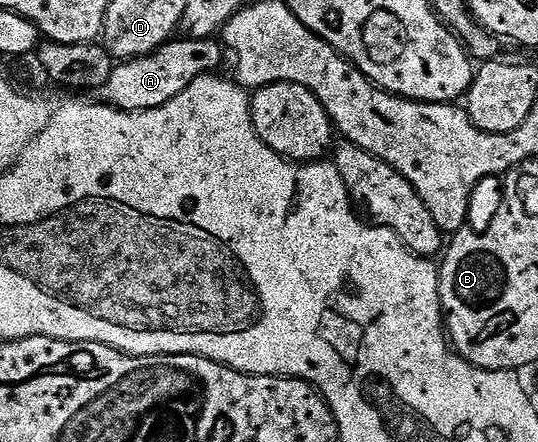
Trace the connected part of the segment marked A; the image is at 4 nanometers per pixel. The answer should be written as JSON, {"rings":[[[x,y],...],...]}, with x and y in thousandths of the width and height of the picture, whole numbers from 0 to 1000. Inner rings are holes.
{"rings":[[[320,86],[316,97],[299,102],[281,124],[216,140],[203,183],[191,197],[177,199],[173,215],[197,242],[216,242],[219,251],[275,251],[303,242],[329,210],[344,210],[359,183],[390,172],[414,143],[418,109],[413,95],[390,88]]]}

